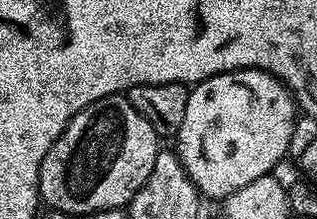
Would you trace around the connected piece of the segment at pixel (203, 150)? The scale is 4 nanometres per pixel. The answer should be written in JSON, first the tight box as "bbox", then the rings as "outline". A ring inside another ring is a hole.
{"bbox":[177,67,297,201],"outline":[[[246,67],[244,71],[226,71],[194,84],[188,90],[189,105],[185,105],[185,121],[177,136],[177,154],[185,173],[193,181],[200,196],[222,201],[237,189],[257,181],[257,177],[271,174],[277,161],[288,158],[289,137],[293,137],[293,125],[297,118],[295,96],[280,79],[268,71]]]}

